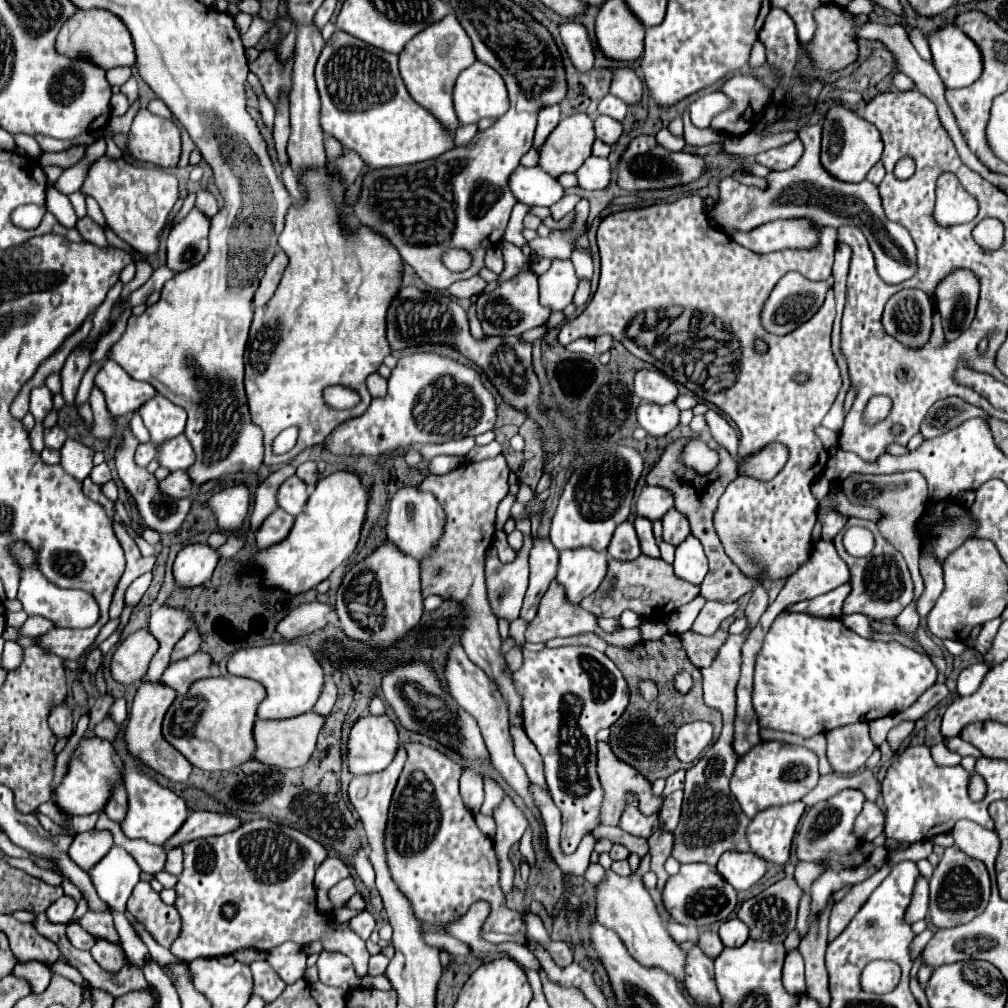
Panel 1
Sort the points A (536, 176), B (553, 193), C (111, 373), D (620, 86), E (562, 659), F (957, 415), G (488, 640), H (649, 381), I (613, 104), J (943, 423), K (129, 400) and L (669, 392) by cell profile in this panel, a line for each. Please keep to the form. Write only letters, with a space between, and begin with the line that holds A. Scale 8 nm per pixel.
A B
C K
D
E
F J
G
H L
I

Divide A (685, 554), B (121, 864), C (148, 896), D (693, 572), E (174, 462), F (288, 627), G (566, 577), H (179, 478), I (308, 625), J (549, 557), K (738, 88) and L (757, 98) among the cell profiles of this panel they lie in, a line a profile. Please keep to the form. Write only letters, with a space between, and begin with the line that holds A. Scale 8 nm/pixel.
A D
B
C
E
F I
G
H
J
K L

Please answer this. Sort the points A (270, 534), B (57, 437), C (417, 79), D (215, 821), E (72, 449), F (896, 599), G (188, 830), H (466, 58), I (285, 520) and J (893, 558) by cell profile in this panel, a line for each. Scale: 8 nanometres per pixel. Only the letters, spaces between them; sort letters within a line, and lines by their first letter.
A I
B
C H
D G
E
F J

